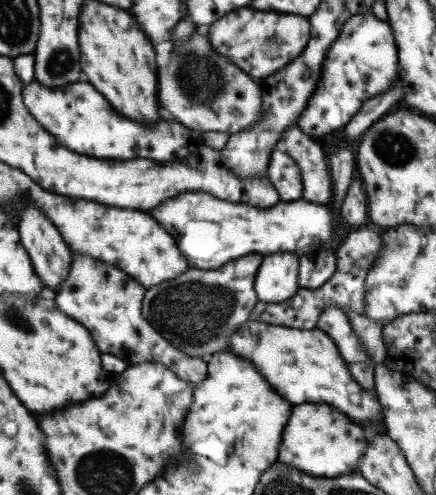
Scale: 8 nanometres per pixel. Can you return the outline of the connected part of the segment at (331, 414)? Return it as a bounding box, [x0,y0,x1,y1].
[279,404,368,479]

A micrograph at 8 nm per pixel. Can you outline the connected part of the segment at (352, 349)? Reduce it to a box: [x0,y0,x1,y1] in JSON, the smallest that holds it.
[315,306,374,391]

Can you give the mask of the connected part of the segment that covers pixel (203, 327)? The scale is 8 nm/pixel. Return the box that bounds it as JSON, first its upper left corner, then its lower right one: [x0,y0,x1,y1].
[142,253,264,359]

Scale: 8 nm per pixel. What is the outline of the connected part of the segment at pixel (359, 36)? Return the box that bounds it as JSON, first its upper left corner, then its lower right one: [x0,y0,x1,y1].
[297,11,399,138]

